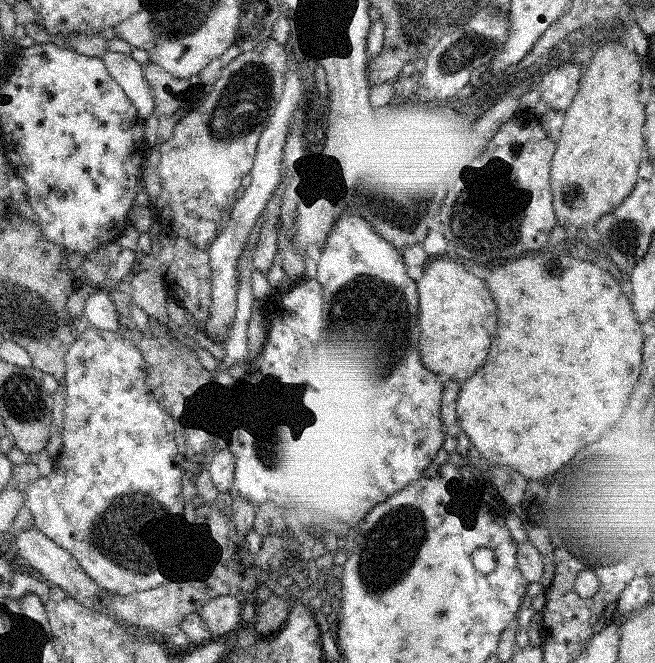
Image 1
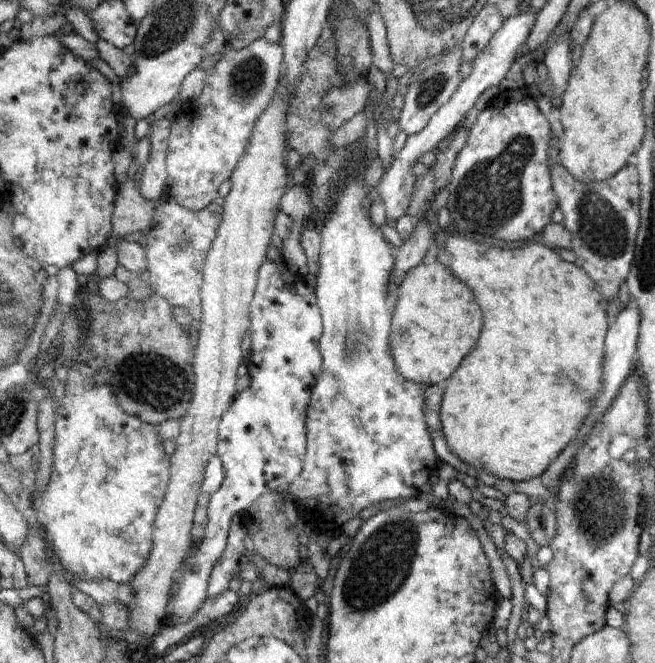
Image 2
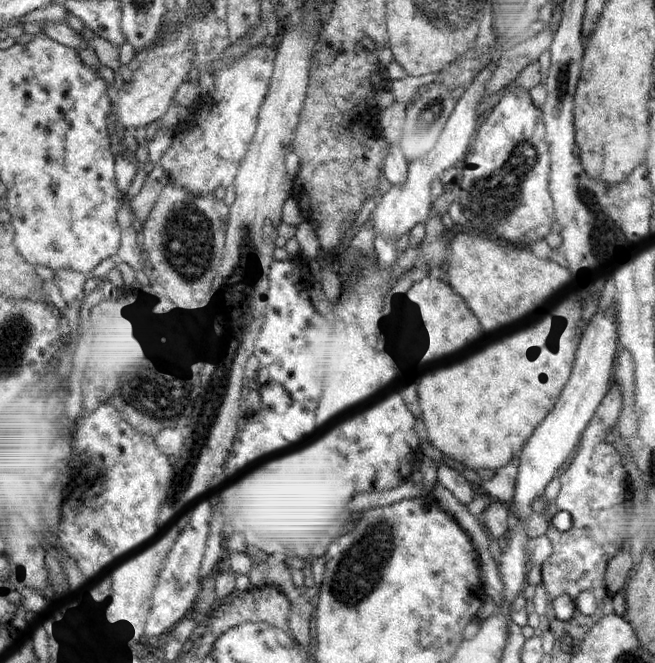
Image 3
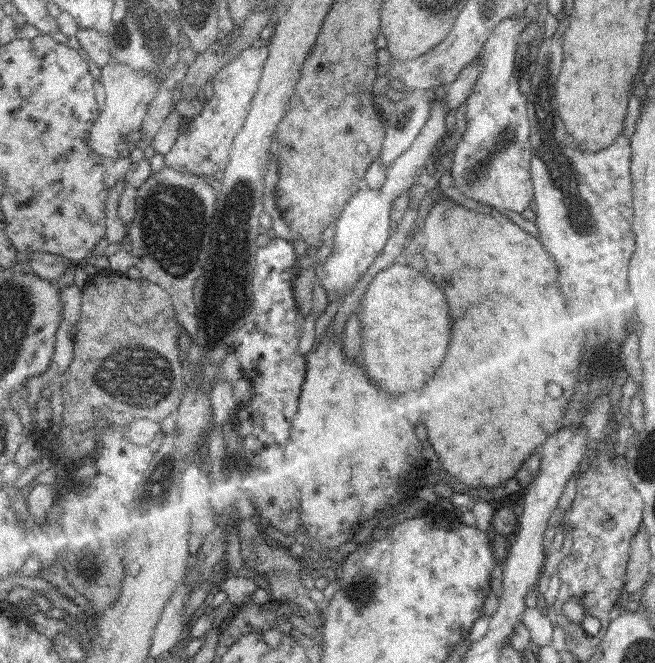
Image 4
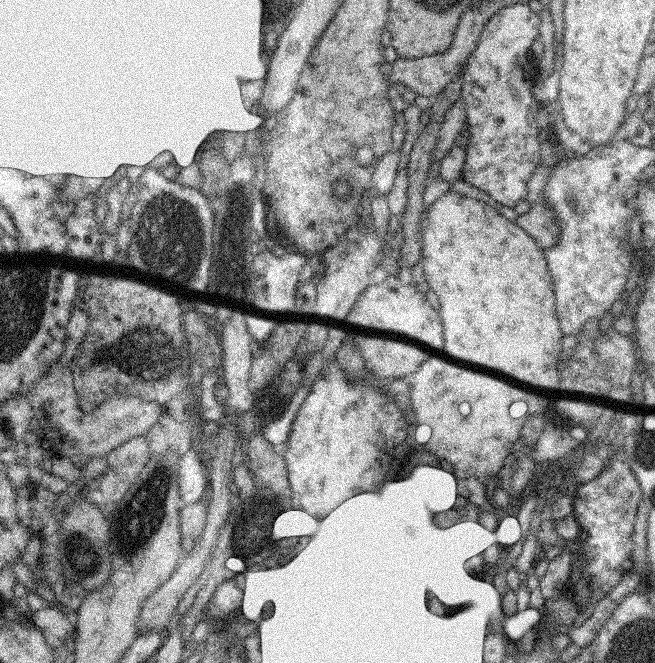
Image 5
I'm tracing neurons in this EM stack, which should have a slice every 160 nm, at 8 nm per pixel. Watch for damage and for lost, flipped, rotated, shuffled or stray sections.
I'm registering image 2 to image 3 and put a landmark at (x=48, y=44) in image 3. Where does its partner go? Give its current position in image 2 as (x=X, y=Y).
(x=46, y=41)

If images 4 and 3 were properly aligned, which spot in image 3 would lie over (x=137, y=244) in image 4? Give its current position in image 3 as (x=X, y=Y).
(x=150, y=253)

